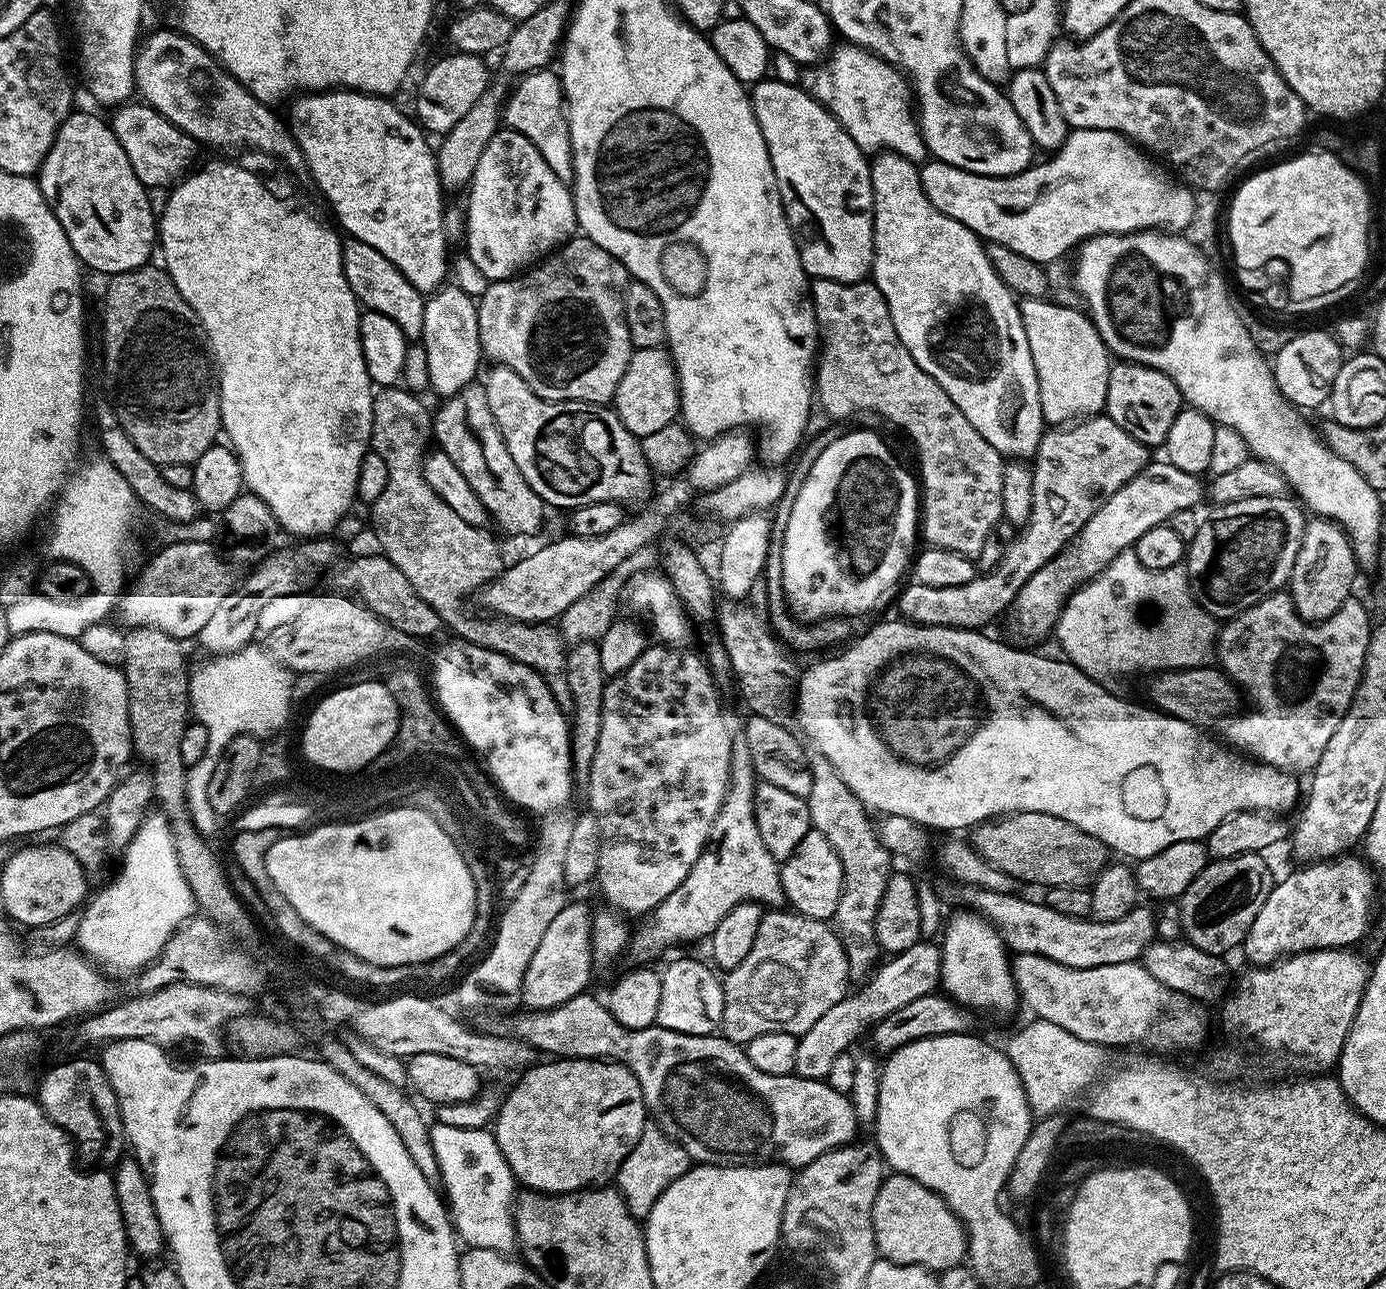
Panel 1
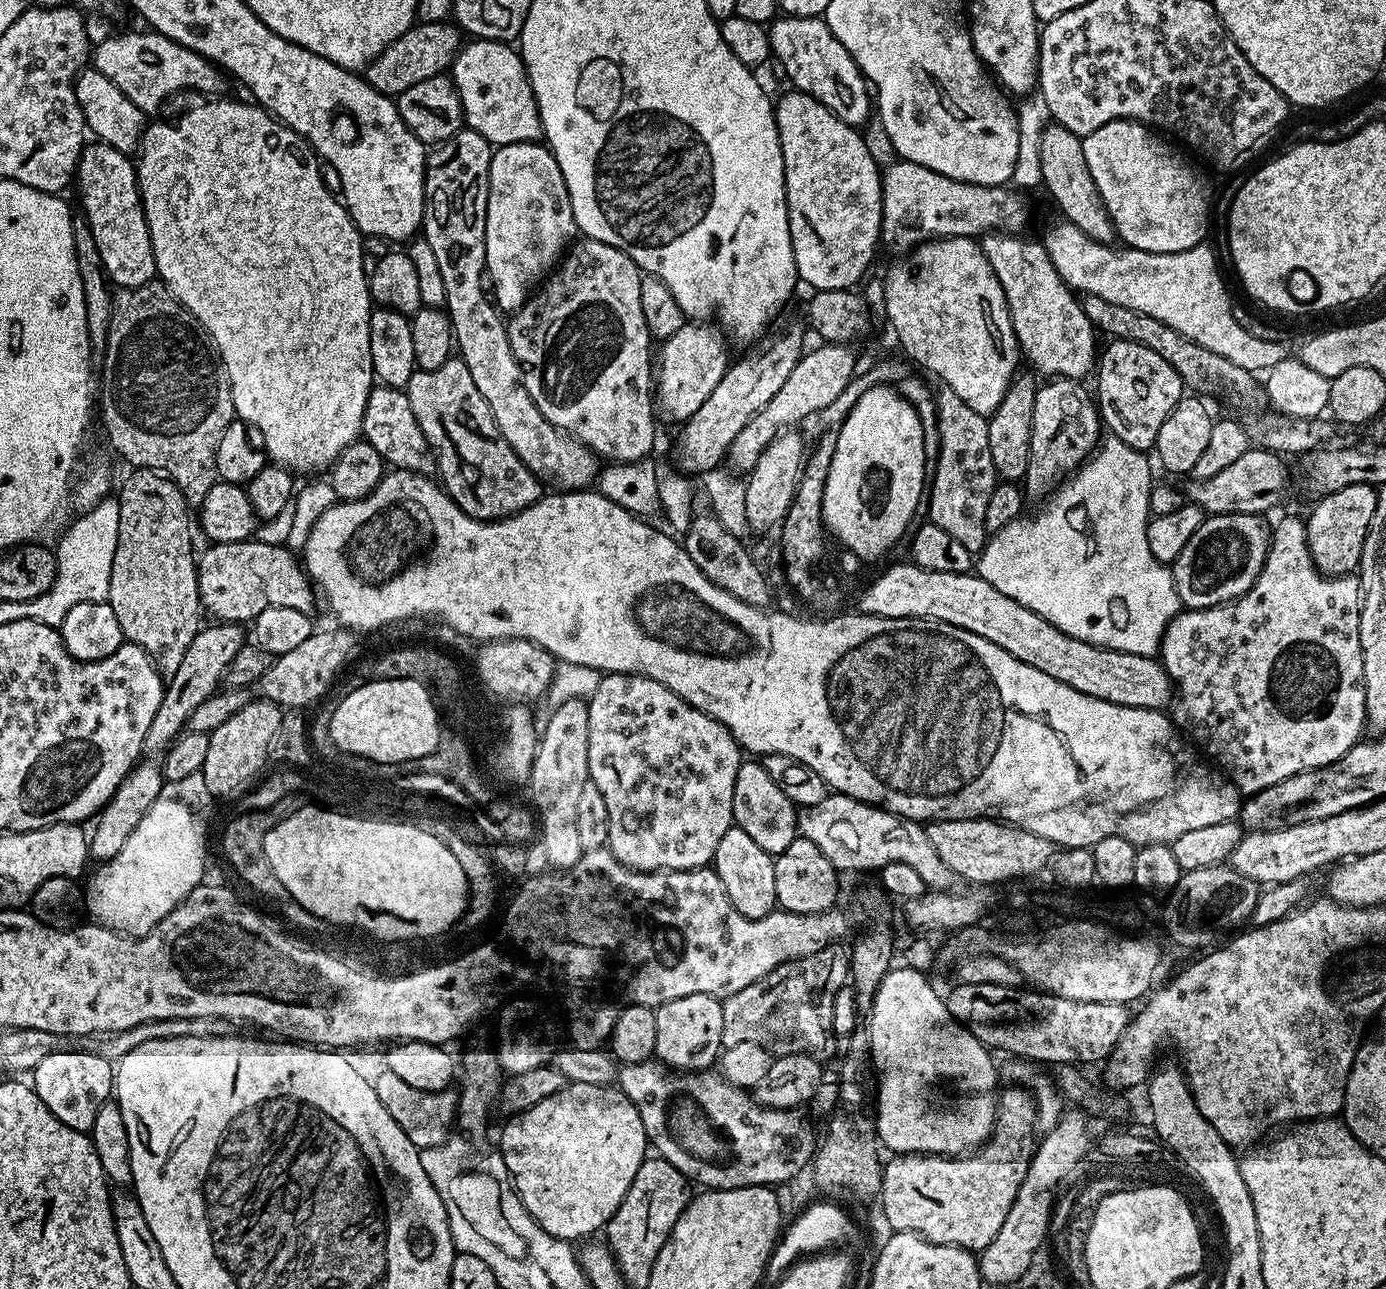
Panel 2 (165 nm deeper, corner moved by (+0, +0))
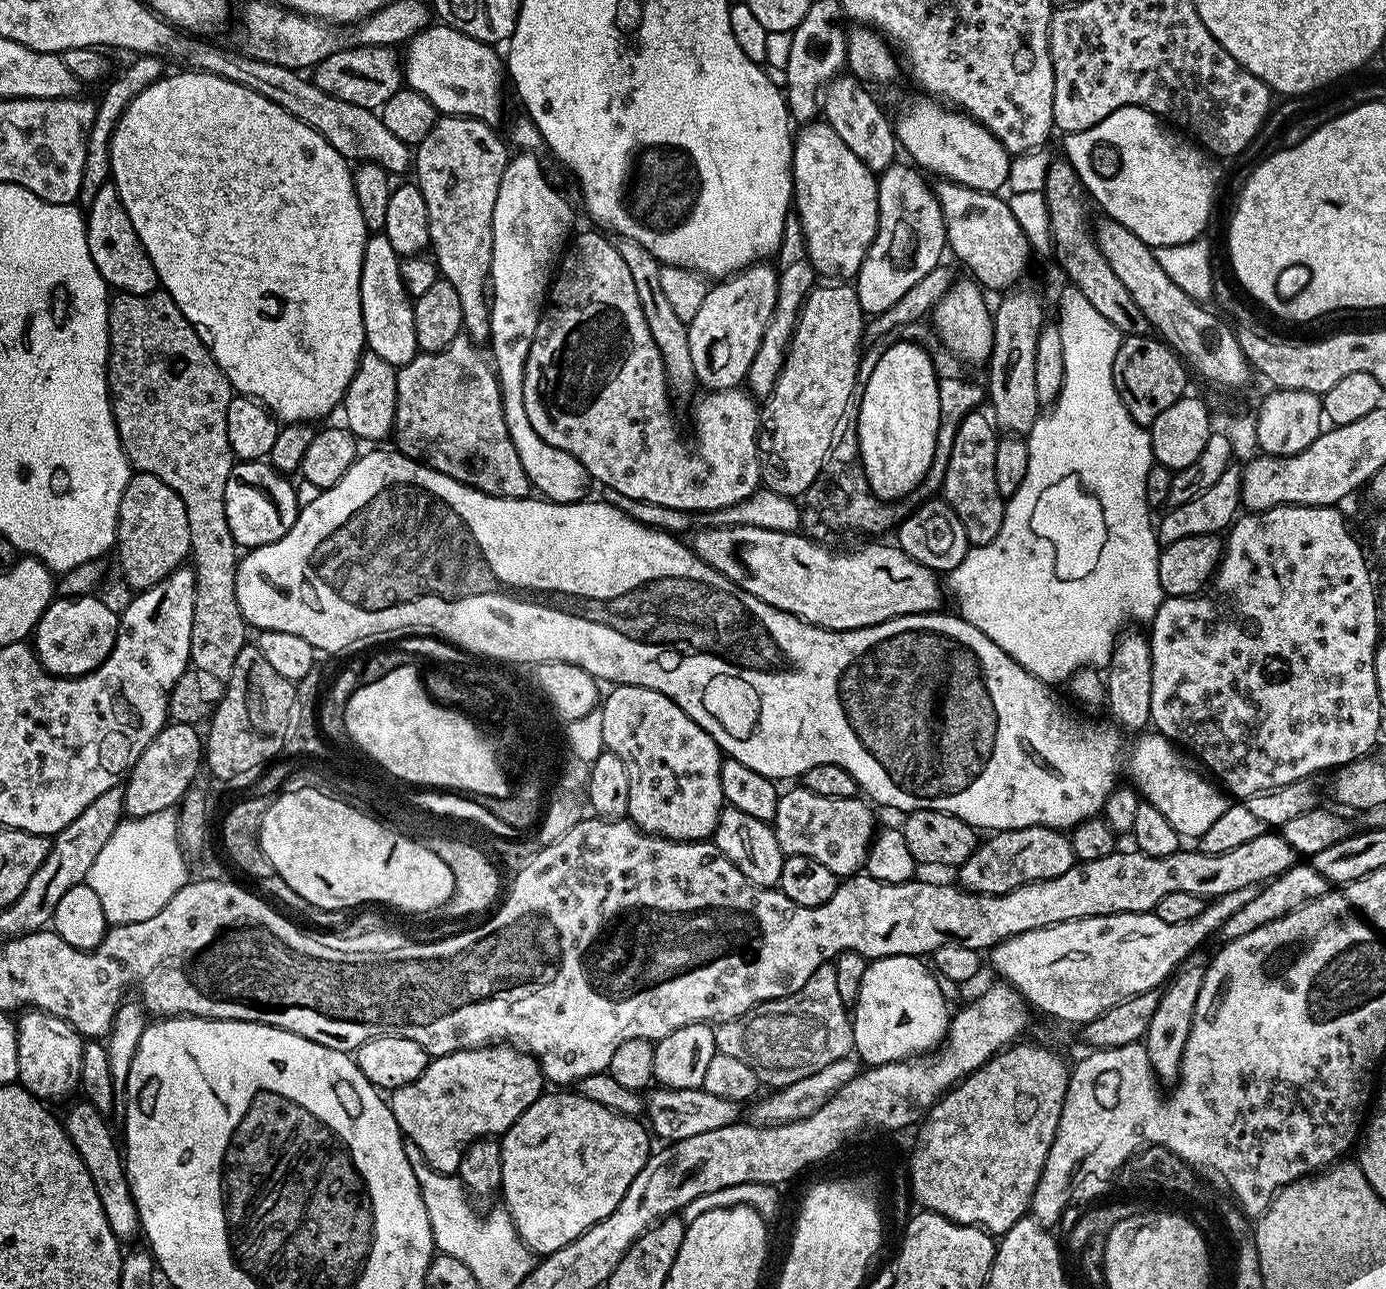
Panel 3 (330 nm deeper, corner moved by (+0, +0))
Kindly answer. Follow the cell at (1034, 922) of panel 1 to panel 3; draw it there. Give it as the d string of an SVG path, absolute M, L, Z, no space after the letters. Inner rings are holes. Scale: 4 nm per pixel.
M802 786L792 787L796 788L779 797L774 819L778 846L785 856L814 858L814 862L822 862L822 866L826 866L826 870L838 878L857 875L865 867L868 845L878 828L878 823L872 817L873 809L856 796L822 798L822 794L814 794Z

